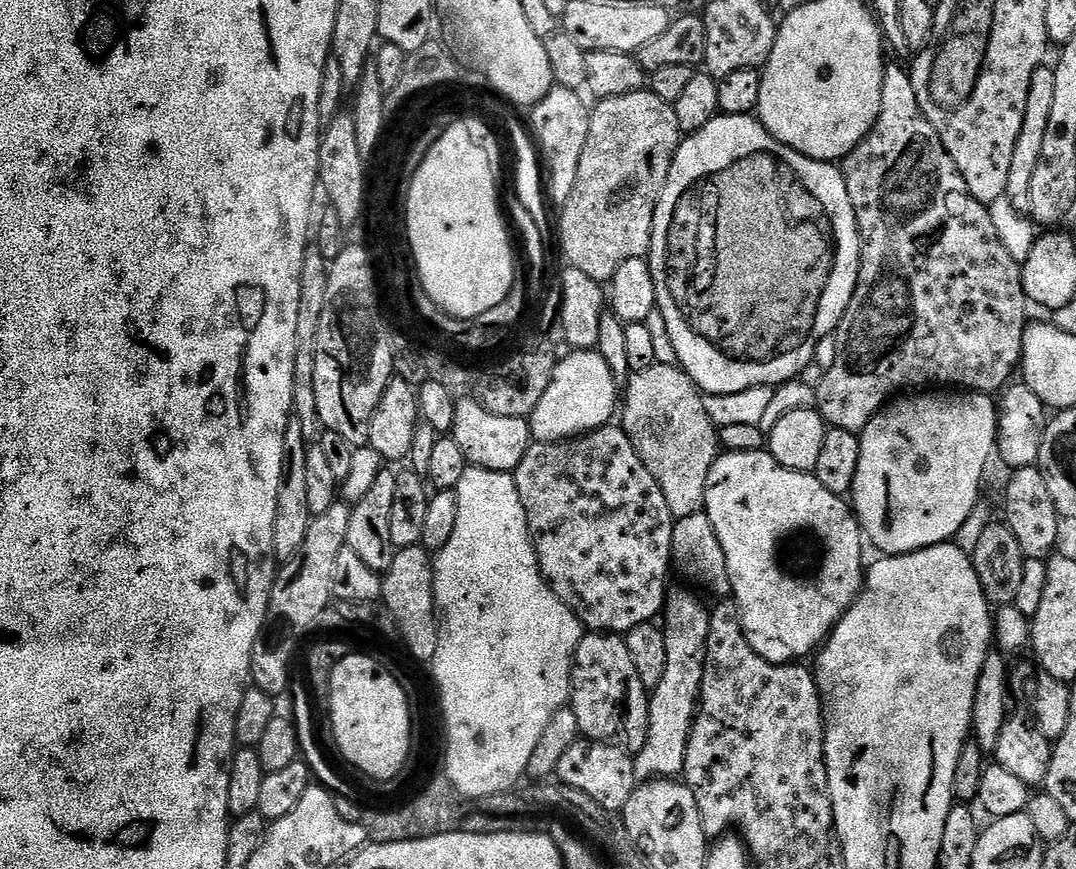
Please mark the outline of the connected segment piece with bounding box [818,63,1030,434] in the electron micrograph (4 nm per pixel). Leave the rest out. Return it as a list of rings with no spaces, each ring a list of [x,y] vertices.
[[[889,63],[885,67],[882,106],[872,127],[872,133],[849,156],[844,157],[842,171],[846,190],[850,194],[850,202],[854,206],[856,225],[860,235],[860,269],[856,289],[850,298],[850,306],[846,306],[846,314],[842,314],[840,325],[834,333],[836,353],[832,356],[832,365],[829,366],[828,373],[821,378],[820,388],[818,384],[818,396],[820,392],[818,411],[823,416],[824,423],[859,434],[876,417],[881,408],[905,390],[947,386],[952,390],[996,394],[1007,388],[1015,377],[1012,375],[1015,372],[1017,375],[1021,367],[1024,355],[1024,331],[1028,329],[1030,323],[1030,317],[1028,317],[1030,301],[1024,292],[1024,270],[1022,265],[1014,262],[1014,257],[1006,250],[1006,247],[1002,246],[1002,240],[998,238],[998,233],[994,230],[994,222],[990,222],[988,205],[978,202],[966,190],[966,182],[962,182],[962,174],[958,174],[958,166],[954,166],[950,154],[946,154],[946,146],[942,146],[934,126],[930,126],[930,122],[918,106],[918,94],[914,94],[912,74],[905,65],[903,68],[900,64]]]

